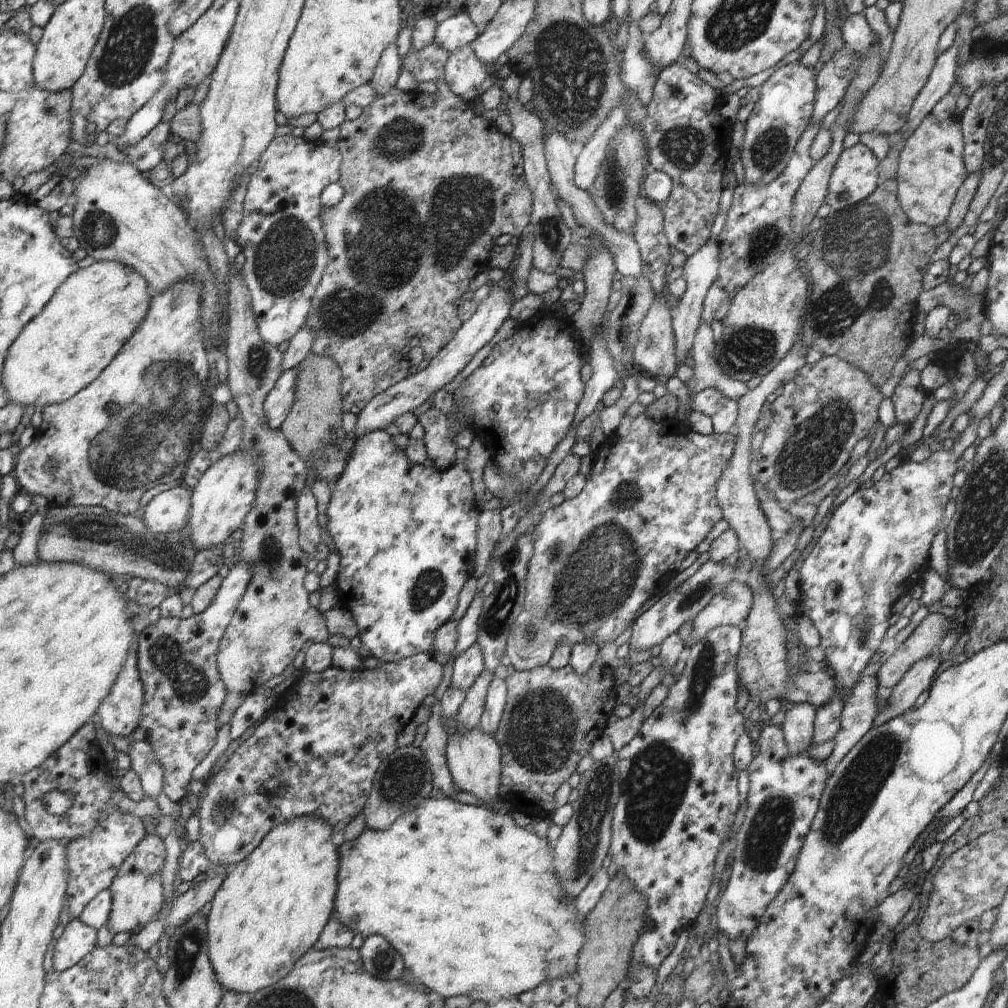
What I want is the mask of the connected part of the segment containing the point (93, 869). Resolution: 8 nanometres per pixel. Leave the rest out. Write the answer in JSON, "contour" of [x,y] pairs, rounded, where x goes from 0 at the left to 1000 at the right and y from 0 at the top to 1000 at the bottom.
{"contour":[[[112,803],[105,805],[106,812],[92,826],[82,832],[61,833],[66,839],[66,856],[68,857],[68,872],[64,887],[64,897],[62,900],[58,917],[53,925],[53,933],[57,934],[63,925],[64,919],[77,912],[83,900],[103,882],[107,882],[115,869],[123,852],[133,843],[137,834],[145,828],[142,813],[128,806]]]}

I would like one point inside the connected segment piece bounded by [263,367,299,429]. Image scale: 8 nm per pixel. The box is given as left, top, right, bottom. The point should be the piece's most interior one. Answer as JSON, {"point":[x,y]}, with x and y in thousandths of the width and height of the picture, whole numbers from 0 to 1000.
{"point":[277,398]}

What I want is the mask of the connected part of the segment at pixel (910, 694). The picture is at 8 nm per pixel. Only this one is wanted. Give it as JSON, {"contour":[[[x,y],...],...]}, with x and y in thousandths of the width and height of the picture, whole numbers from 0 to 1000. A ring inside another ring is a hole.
{"contour":[[[931,647],[907,658],[886,683],[886,688],[878,699],[873,701],[866,720],[872,721],[905,702],[911,690],[924,682],[934,658]]]}

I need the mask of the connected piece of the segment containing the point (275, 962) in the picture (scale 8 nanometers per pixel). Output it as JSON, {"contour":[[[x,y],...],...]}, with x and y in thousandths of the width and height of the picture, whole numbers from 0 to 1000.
{"contour":[[[295,810],[293,813],[281,815],[268,822],[260,835],[237,856],[234,861],[225,867],[222,875],[218,878],[216,885],[210,892],[210,900],[204,912],[206,946],[211,958],[216,974],[221,978],[221,982],[239,985],[250,985],[274,976],[280,972],[281,968],[287,966],[292,955],[306,942],[310,942],[311,937],[315,933],[317,926],[328,912],[328,907],[332,903],[331,892],[334,886],[334,865],[336,864],[337,841],[329,835],[330,821],[323,817],[317,810]]]}

